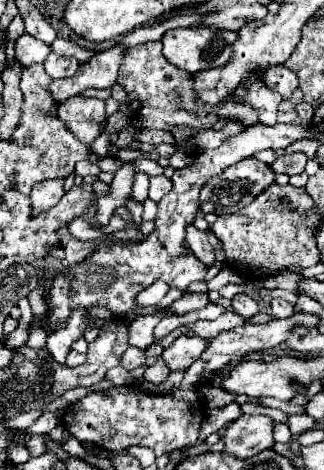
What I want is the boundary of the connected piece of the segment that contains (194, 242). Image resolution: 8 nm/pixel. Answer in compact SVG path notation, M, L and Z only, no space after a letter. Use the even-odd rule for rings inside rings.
M190 226L190 230L186 230L186 240L188 240L188 246L192 248L194 256L204 262L208 268L214 266L216 258L214 258L214 252L212 252L212 246L208 242L208 232L200 232L196 226Z

